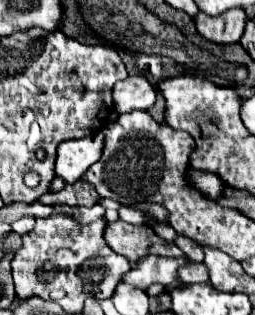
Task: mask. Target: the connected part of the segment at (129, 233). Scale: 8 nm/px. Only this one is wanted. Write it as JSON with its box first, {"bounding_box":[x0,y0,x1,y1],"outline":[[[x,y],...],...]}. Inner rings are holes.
{"bounding_box":[104,220,184,264],"outline":[[[122,220],[108,224],[104,238],[114,252],[126,256],[132,264],[138,262],[142,256],[150,256],[150,254],[168,256],[168,258],[182,258],[184,256],[184,252],[174,242],[162,240],[150,228],[132,226]]]}

